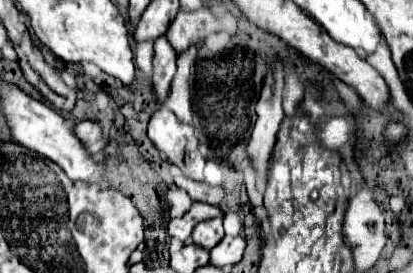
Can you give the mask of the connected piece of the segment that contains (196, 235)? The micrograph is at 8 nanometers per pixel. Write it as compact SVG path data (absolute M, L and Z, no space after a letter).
M220 216L196 224L196 228L192 232L194 244L198 244L206 250L212 250L222 240L222 236L224 236L224 230L222 230L222 218Z

